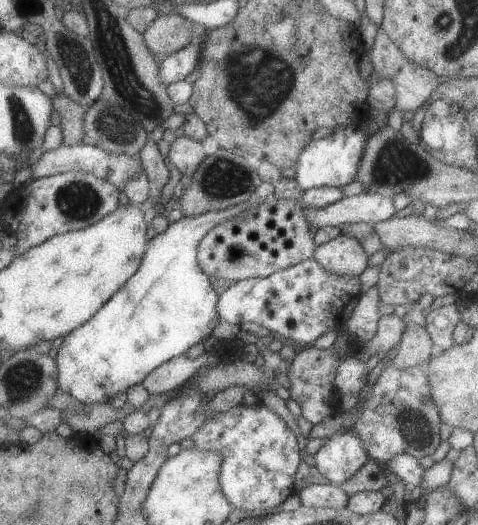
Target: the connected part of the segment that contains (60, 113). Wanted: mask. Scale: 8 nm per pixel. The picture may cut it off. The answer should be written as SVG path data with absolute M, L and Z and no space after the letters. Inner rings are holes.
M55 95L50 97L50 100L55 113L55 122L61 130L62 143L65 146L81 144L85 108L75 104L65 95Z

